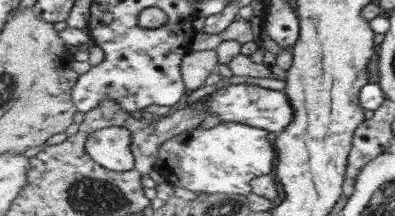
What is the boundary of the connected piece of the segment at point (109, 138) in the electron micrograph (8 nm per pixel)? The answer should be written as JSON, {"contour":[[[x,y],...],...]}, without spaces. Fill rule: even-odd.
{"contour":[[[110,126],[95,131],[87,140],[91,158],[113,172],[130,171],[135,166],[132,132],[124,126]]]}

